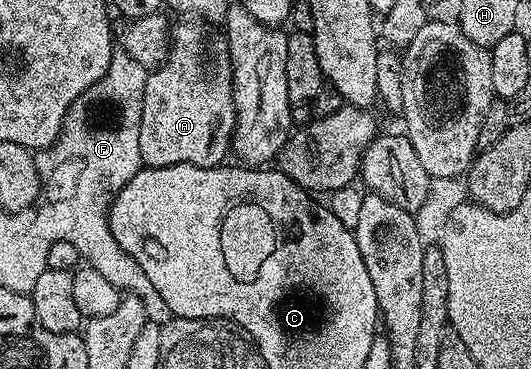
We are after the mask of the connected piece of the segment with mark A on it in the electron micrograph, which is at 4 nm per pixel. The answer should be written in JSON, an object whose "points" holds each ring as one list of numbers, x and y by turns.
{"points":[[180,20,171,27,168,55,162,65,155,67,146,80,146,92,142,96,142,128,138,132,138,148,142,152,144,166,169,166,170,164,194,164,195,166,219,166,229,157,232,149,232,133,236,127,236,109,234,108,234,84,232,83,232,61,228,39,219,25,207,20]]}

